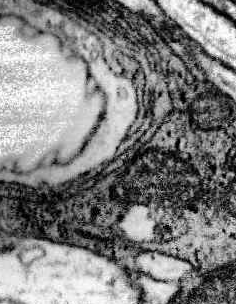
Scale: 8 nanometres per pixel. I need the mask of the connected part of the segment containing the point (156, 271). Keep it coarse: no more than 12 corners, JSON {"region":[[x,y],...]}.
{"region":[[160,252],[132,256],[138,272],[180,282],[190,262]]}

